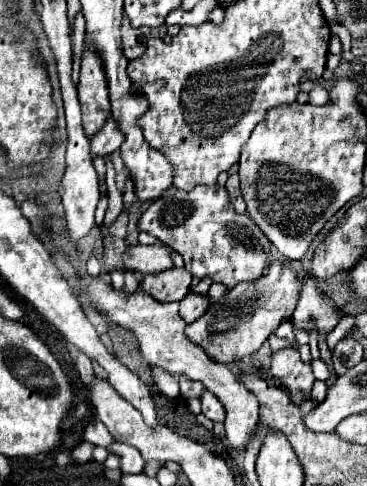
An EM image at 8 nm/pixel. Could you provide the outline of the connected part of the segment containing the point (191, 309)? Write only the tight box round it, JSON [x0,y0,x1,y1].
[180,294,208,324]

